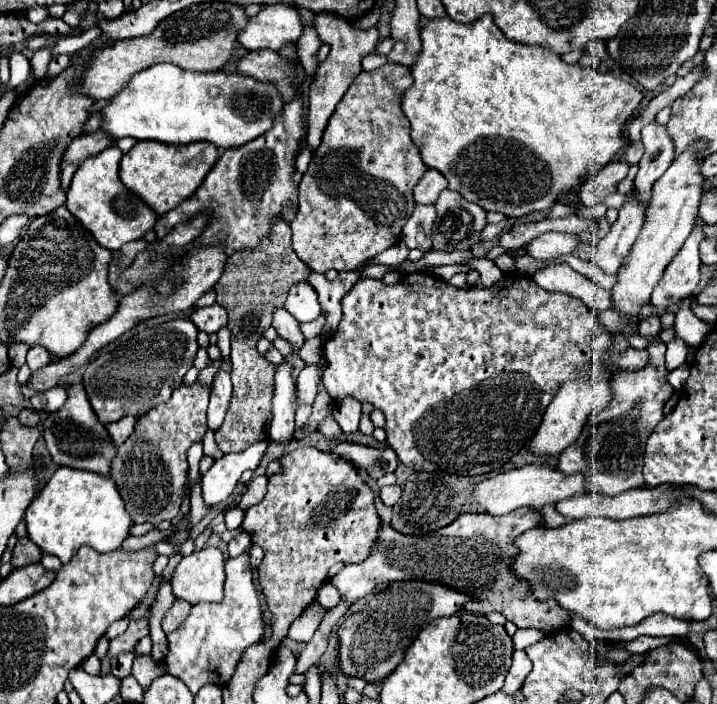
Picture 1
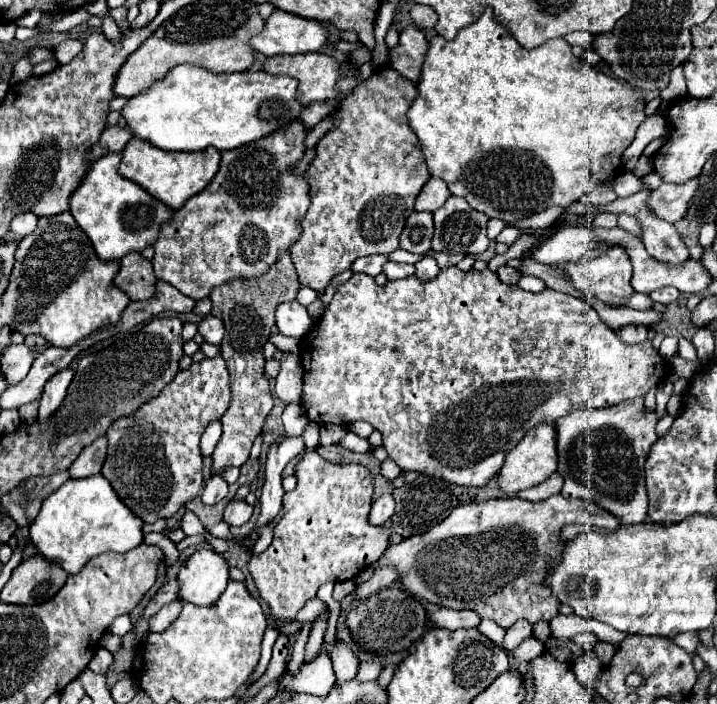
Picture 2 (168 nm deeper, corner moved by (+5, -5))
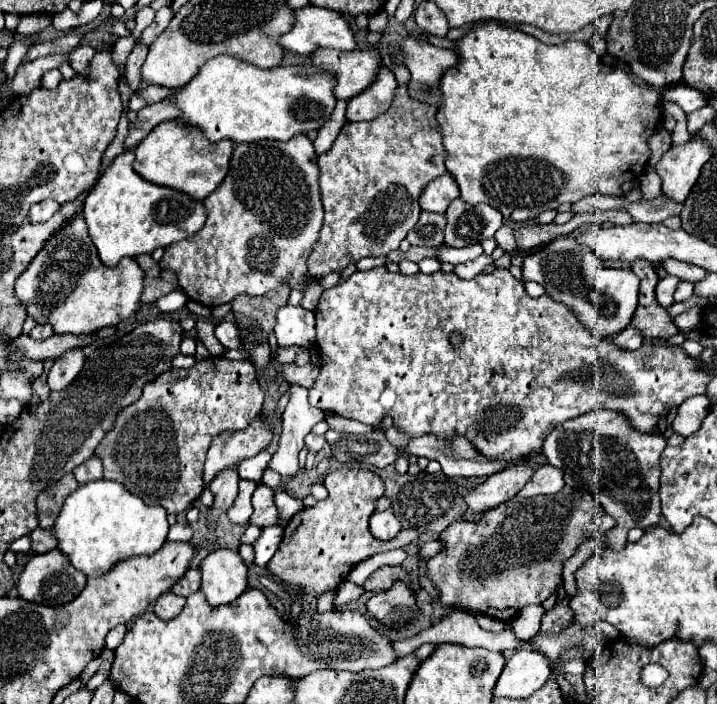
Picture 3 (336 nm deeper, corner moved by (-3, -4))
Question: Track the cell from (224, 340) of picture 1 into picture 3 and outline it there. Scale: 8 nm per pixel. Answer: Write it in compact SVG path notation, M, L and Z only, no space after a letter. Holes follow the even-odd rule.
M209 357L197 361L191 369L169 369L157 381L145 385L143 395L129 407L121 409L115 427L103 437L95 449L95 457L103 463L103 479L119 481L127 491L139 495L147 505L161 505L167 513L181 513L203 491L203 463L207 449L221 431L245 429L263 409L263 389L255 365L249 361L231 361L225 357Z

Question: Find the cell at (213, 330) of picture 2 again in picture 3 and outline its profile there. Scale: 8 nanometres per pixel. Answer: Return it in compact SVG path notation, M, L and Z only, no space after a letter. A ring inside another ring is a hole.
M221 321L215 327L215 335L217 335L217 339L221 341L221 345L225 349L239 349L241 347L241 339L239 339L239 331L237 331L237 325L235 323Z

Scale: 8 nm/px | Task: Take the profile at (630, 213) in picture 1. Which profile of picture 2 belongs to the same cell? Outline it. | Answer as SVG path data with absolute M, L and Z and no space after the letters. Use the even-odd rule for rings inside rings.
M611 246L601 256L593 258L593 260L585 260L583 264L567 262L567 264L559 264L559 268L565 270L565 274L571 278L573 286L579 288L585 296L593 296L593 298L605 302L607 306L613 306L613 308L621 306L623 298L633 294L633 288L631 288L631 262L629 262L629 256L627 256L625 248L621 248L621 246Z

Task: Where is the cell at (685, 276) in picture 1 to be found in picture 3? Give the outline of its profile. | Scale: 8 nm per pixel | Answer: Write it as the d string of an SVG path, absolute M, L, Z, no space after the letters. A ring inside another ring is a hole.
M665 275L665 277L657 283L655 295L657 295L657 301L661 303L663 309L667 309L669 305L673 305L673 293L675 293L675 289L677 289L677 283L679 283L679 279L673 277L673 275Z

